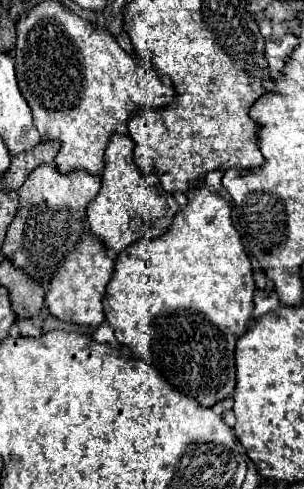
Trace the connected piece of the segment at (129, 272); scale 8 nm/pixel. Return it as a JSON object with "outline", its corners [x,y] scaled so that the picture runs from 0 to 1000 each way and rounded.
{"outline":[[[658,376],[632,389],[632,397],[618,401],[618,417],[612,425],[586,429],[566,458],[553,462],[546,479],[520,483],[520,487],[474,487],[474,491],[454,491],[447,499],[428,499],[414,503],[388,528],[382,528],[382,540],[375,540],[375,560],[362,569],[362,577],[349,581],[349,605],[336,613],[342,622],[342,634],[349,634],[349,650],[382,683],[382,695],[401,703],[401,708],[421,708],[434,716],[434,724],[461,736],[480,736],[480,740],[500,740],[520,757],[533,757],[533,769],[566,781],[599,806],[612,810],[632,810],[645,814],[664,830],[704,830],[711,822],[737,818],[757,810],[757,802],[770,798],[776,789],[776,748],[770,748],[770,708],[776,708],[776,695],[816,675],[816,658],[822,658],[822,646],[829,646],[829,630],[836,630],[836,618],[829,618],[829,605],[836,605],[836,569],[829,569],[829,542],[816,517],[803,511],[796,491],[789,491],[789,479],[776,474],[770,458],[763,458],[763,442],[757,442],[763,425],[757,417],[743,413],[737,401],[724,397],[704,397],[684,389],[678,376]]]}

